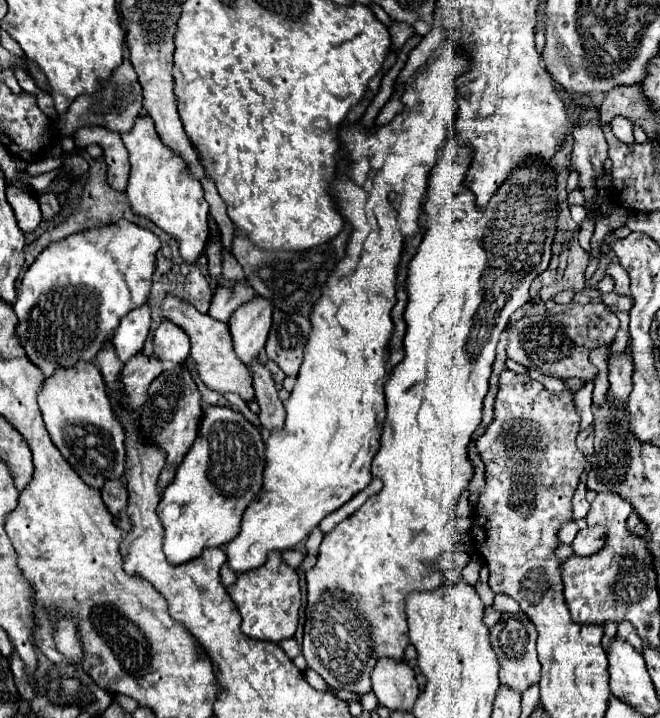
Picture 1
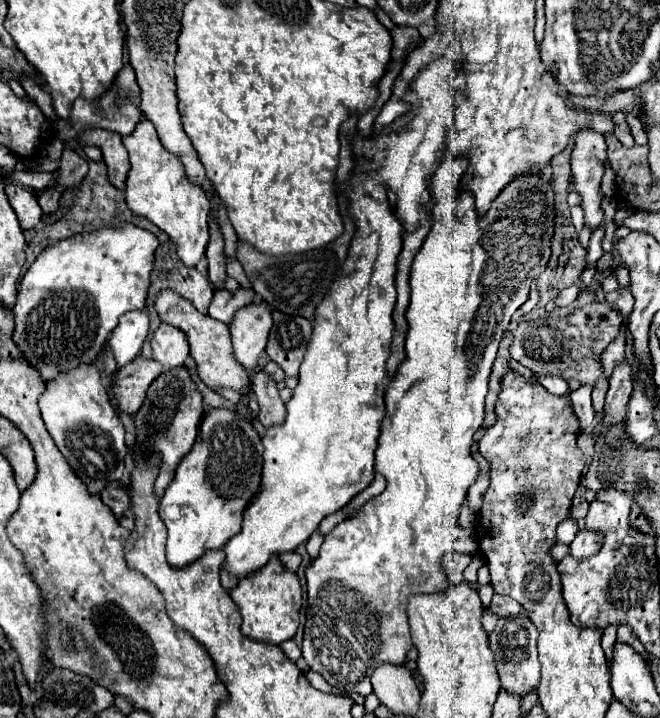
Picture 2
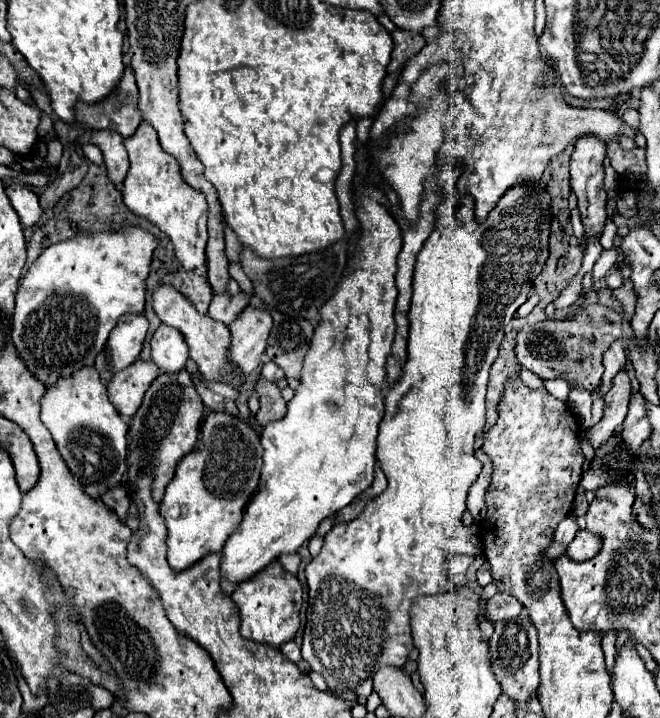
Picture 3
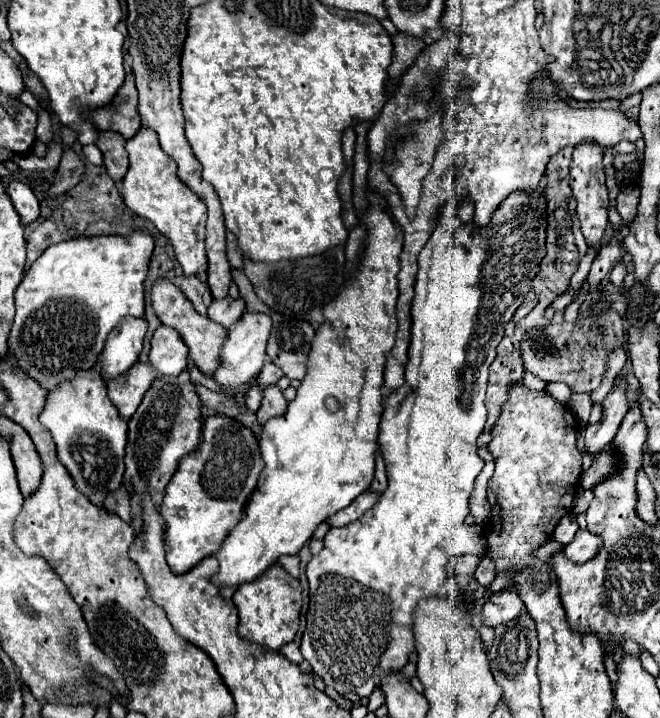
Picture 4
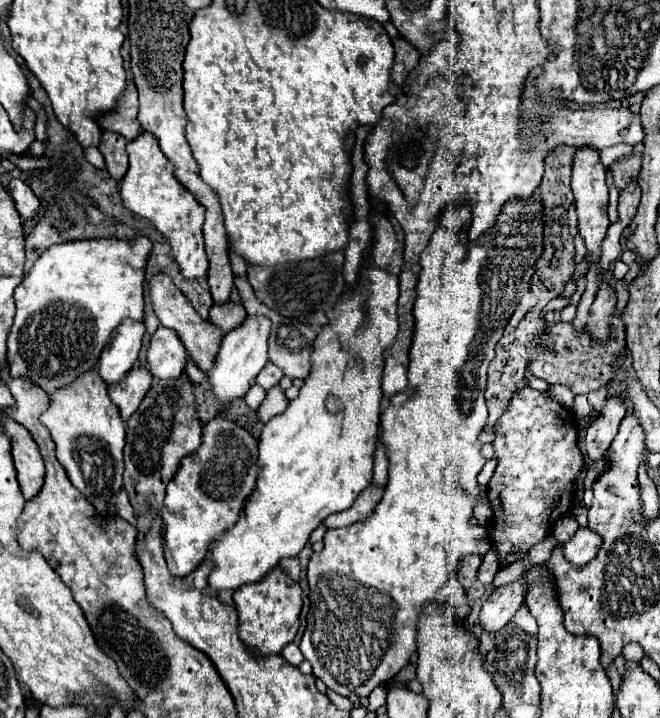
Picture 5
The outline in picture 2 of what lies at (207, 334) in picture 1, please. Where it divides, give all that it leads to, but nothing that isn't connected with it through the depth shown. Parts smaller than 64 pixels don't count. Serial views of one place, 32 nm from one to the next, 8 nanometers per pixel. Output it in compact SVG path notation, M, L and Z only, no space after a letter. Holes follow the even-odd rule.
M164 288L156 296L156 312L162 322L168 322L170 326L176 326L178 330L182 330L186 334L188 344L190 344L190 356L196 360L198 374L204 384L208 384L210 388L224 386L224 388L232 388L236 392L246 392L248 372L244 372L240 368L240 364L236 364L236 360L232 360L232 344L230 344L228 326L212 320L208 314L196 312L196 308L192 308L192 304L188 304L188 300L184 300L180 294L176 294L168 288Z

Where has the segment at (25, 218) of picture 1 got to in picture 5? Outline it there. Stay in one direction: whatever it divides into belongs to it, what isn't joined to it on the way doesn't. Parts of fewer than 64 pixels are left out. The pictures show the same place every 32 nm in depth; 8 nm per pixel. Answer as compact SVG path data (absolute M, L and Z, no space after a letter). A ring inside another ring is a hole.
M20 180L18 188L10 188L10 194L14 198L14 202L18 204L18 212L22 218L32 218L40 206L36 194L30 190L30 186L26 182Z

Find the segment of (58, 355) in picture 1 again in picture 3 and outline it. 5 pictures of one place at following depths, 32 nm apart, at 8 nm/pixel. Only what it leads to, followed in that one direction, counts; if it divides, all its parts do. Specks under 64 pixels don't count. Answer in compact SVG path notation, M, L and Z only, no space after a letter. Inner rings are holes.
M128 228L126 232L98 232L90 236L80 234L60 244L52 244L52 248L46 248L42 252L42 256L28 268L26 276L20 280L16 292L16 312L10 330L10 340L20 360L24 362L24 366L30 370L34 378L38 378L46 388L50 388L60 378L72 376L74 368L94 366L94 360L102 350L110 372L124 370L126 366L138 360L142 342L148 332L148 320L144 318L142 312L146 300L144 298L146 278L150 272L154 248L156 248L156 238L150 232L140 228ZM124 314L140 314L140 316L124 316ZM120 316L124 316L124 320L116 324ZM110 330L112 336L108 336Z

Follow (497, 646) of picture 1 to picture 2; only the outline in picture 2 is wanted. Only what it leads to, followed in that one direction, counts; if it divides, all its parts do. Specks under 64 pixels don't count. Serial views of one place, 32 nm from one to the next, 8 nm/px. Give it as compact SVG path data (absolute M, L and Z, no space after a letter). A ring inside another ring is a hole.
M524 610L518 616L512 616L512 618L500 618L496 622L494 632L490 634L490 650L494 652L500 684L508 694L514 694L518 698L524 698L540 682L540 664L538 664L536 638L538 638L538 632L536 632L534 624L530 622L530 618Z

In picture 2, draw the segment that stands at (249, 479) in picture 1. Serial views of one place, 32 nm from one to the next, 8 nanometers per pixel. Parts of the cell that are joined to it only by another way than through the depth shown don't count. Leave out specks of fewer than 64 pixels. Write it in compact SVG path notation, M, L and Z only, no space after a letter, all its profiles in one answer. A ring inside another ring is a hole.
M208 410L206 412L192 452L188 452L188 456L184 456L184 460L178 464L176 476L168 484L160 500L158 512L168 528L166 558L172 568L184 568L196 562L204 552L220 550L236 532L240 532L240 524L242 524L240 516L260 486L262 450L264 448L262 448L258 432L238 412L230 412L230 410Z

